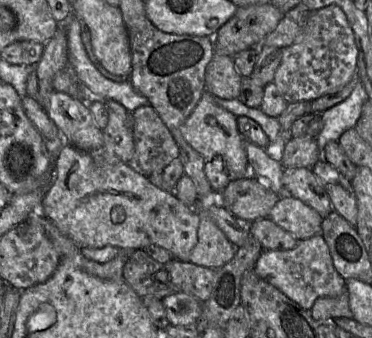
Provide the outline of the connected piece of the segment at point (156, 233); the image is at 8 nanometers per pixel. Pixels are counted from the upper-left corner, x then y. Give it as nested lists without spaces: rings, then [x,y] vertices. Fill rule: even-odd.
[[[69,144],[62,145],[53,158],[40,211],[79,248],[114,246],[131,252],[154,244],[166,249],[173,258],[188,261],[198,241],[200,213],[183,204],[174,192],[152,183],[132,164],[109,165],[102,160],[99,152],[82,151]]]

